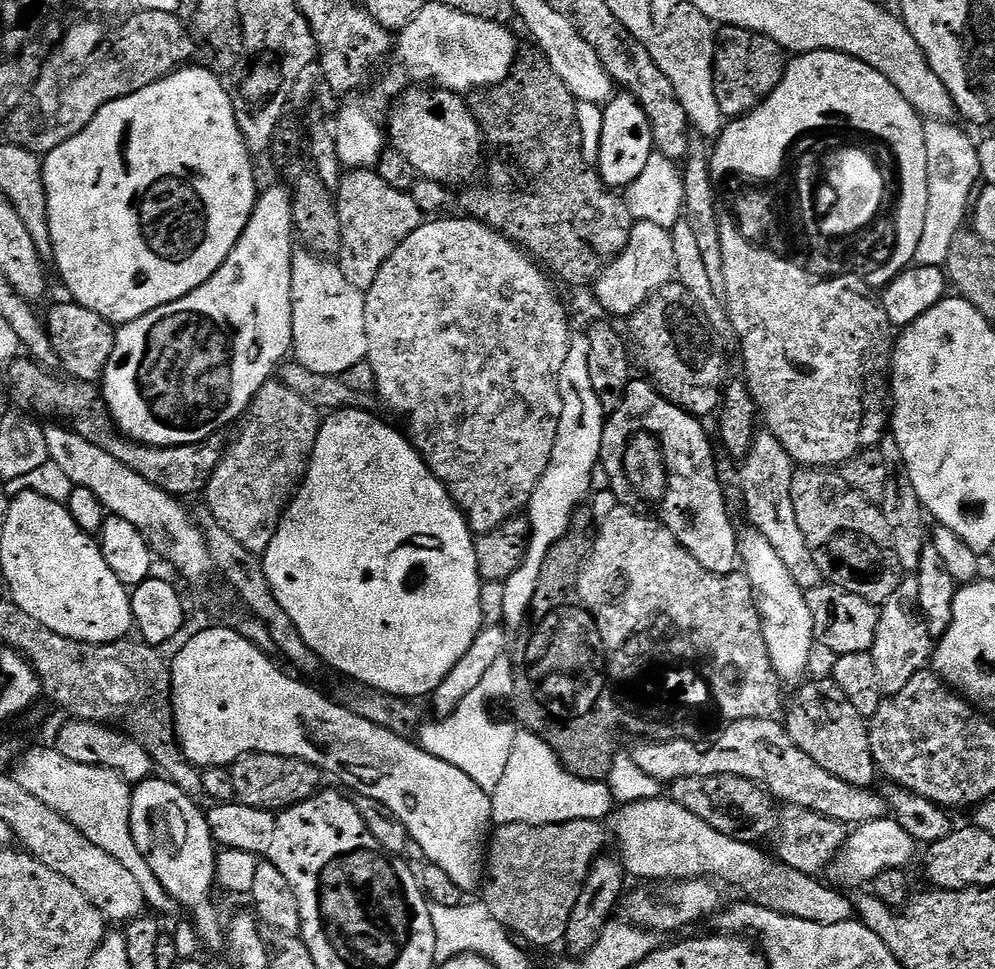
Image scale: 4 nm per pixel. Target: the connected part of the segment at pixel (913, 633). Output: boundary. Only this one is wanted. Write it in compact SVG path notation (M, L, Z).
M908 574L901 579L898 590L890 594L879 613L878 634L874 636L871 654L874 658L874 667L878 669L880 691L885 697L889 697L898 694L898 690L902 690L906 682L914 678L914 674L929 667L934 651L934 638L920 614L918 582L915 575Z

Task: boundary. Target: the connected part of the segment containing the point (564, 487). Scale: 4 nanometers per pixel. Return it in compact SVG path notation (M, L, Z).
M573 335L572 341L570 342L570 354L566 354L566 366L562 366L562 374L560 375L562 418L558 422L558 434L554 442L550 466L546 466L546 474L542 474L542 482L538 482L538 486L532 491L532 500L526 509L526 515L532 527L530 546L528 547L528 553L522 562L522 566L518 570L514 570L514 574L510 574L510 578L503 583L504 589L506 590L504 624L507 625L509 629L518 627L519 624L523 622L524 615L526 617L529 615L532 599L534 598L534 590L538 586L538 574L542 570L542 562L546 558L550 546L554 546L554 542L558 542L558 538L562 538L562 534L568 528L568 520L572 517L572 513L587 501L584 499L590 496L592 492L590 478L592 477L594 466L600 463L602 434L604 433L606 414L602 410L602 402L598 402L598 394L594 394L593 384L590 383L589 358L590 342L588 341L587 335Z

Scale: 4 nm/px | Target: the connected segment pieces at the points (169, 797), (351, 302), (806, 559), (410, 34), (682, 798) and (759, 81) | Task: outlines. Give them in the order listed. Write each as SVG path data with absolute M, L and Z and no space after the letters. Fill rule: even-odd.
M149 778L142 781L141 784L135 785L132 790L132 805L130 806L130 830L134 834L134 846L138 846L138 854L142 854L142 858L146 858L146 866L150 866L150 870L154 870L154 878L158 878L158 882L162 882L162 886L171 894L173 900L181 909L190 908L193 912L192 920L196 923L196 932L200 935L200 940L209 948L212 952L225 951L226 948L226 936L222 931L222 924L220 928L220 916L216 913L216 908L211 904L208 899L212 896L212 888L216 884L216 857L218 855L218 845L213 840L210 834L210 826L208 825L208 818L205 809L199 808L200 804L195 799L189 797L186 793L178 788L178 786L171 783L167 778Z
M296 250L292 254L292 352L295 363L314 370L314 374L340 376L356 363L366 360L366 306L364 292L346 282L339 263L307 250Z
M767 430L757 431L752 449L739 465L738 480L744 487L744 508L748 511L748 522L751 527L774 546L778 558L790 570L790 578L798 582L802 589L817 588L825 583L824 575L818 570L818 562L814 562L814 554L810 554L810 546L806 546L806 538L802 538L802 530L798 526L798 518L794 518L794 502L790 498L794 461L792 455L782 446L778 438Z
M428 2L405 28L399 29L394 40L394 57L412 80L433 80L437 89L472 94L504 83L512 73L518 51L510 29L494 20L474 18L462 14L462 10Z
M707 776L706 778L682 778L673 780L670 785L670 799L673 804L690 810L690 814L698 814L706 826L714 826L714 830L735 836L737 840L745 840L747 844L759 845L768 835L775 833L778 828L778 808L768 791L761 788L752 780L737 776Z
M721 27L716 37L714 94L718 94L718 106L725 118L739 118L758 107L782 82L788 62L778 42L750 30Z

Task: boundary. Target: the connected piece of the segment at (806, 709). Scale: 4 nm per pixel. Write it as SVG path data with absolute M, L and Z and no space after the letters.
M832 679L811 680L799 689L801 692L797 694L786 719L794 746L798 746L798 750L806 750L806 754L810 754L822 770L830 770L834 778L842 778L842 782L848 782L850 786L872 788L878 780L878 769L870 750L869 721L850 706L850 698L838 690Z

